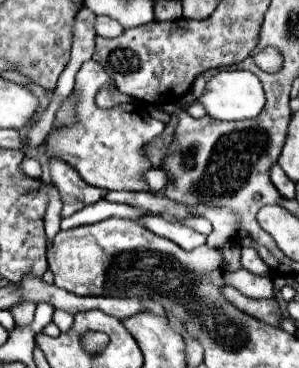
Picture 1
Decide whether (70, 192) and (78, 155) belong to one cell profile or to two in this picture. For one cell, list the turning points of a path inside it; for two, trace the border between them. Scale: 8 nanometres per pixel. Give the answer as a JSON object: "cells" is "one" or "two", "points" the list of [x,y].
{"cells":"two","points":[[49,159],[52,157],[62,158],[77,170],[79,176],[87,184],[97,188],[104,188],[108,191]]}

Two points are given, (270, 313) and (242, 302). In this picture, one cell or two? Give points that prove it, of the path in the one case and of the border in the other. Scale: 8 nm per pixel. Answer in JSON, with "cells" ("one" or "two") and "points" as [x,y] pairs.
{"cells":"one","points":[[256,306]]}

